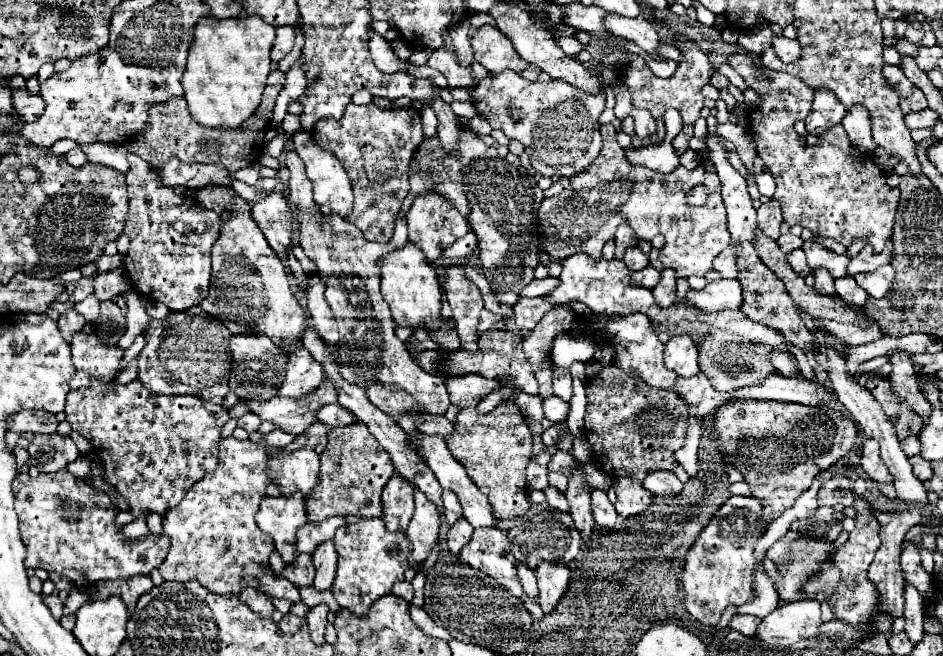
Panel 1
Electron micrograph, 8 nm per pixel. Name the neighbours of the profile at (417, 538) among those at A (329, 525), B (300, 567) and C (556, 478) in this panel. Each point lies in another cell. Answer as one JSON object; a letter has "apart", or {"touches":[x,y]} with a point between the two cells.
{"A":"apart","B":"apart","C":"apart"}

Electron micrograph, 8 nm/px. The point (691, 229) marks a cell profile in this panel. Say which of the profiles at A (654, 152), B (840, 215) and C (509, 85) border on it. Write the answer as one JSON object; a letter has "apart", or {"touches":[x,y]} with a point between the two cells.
{"A":{"touches":[646,166]},"B":"apart","C":{"touches":[596,157]}}

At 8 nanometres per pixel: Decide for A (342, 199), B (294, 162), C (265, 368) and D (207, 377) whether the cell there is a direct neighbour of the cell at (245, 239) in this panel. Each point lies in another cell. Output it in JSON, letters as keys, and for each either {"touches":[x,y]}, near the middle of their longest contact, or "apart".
{"A":"apart","B":"apart","C":{"touches":[268,338]},"D":{"touches":[219,321]}}

